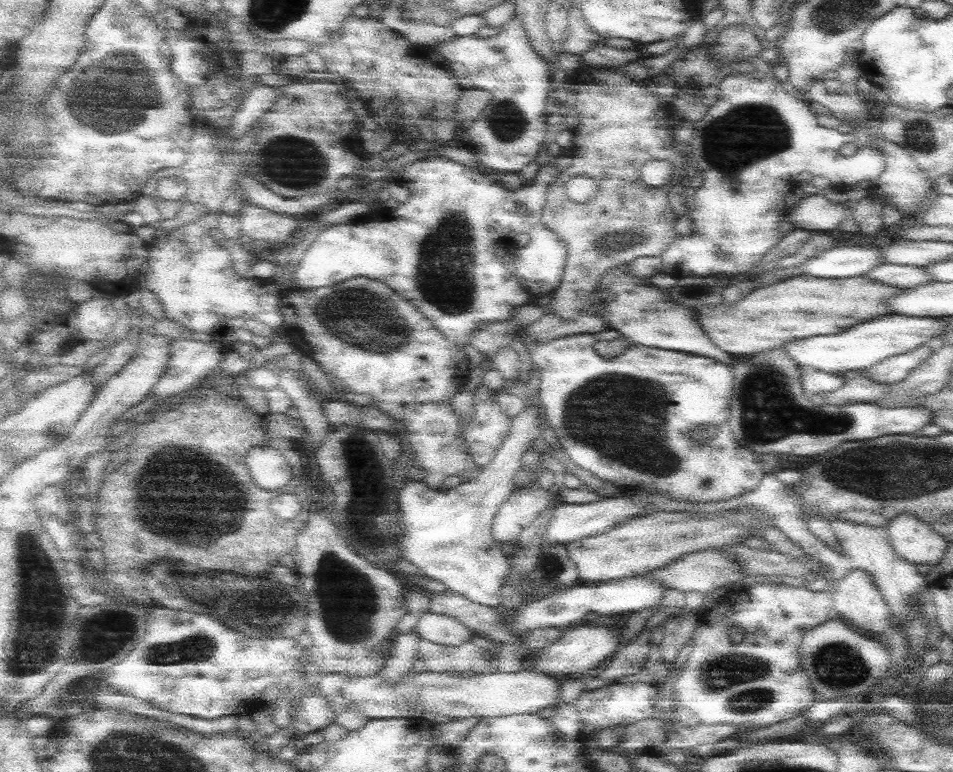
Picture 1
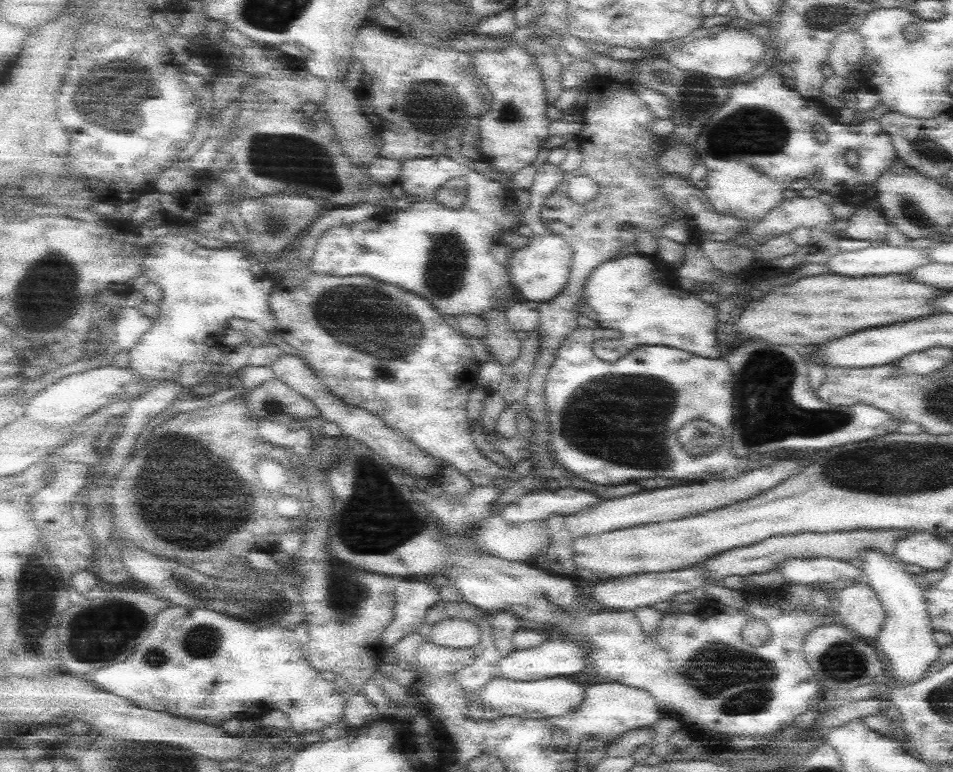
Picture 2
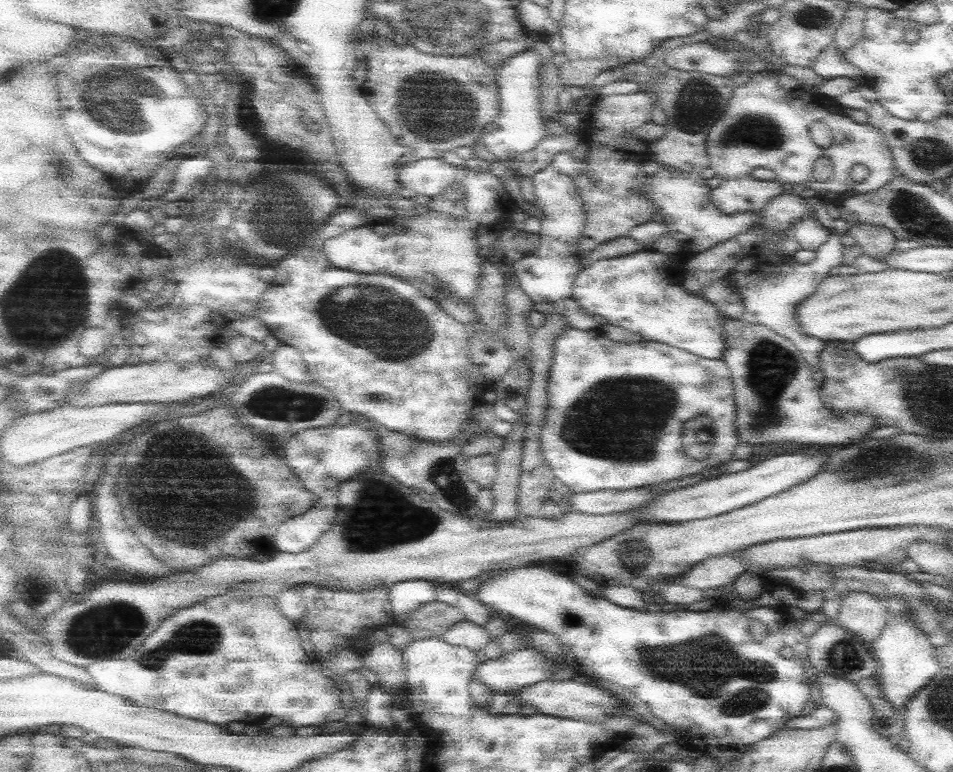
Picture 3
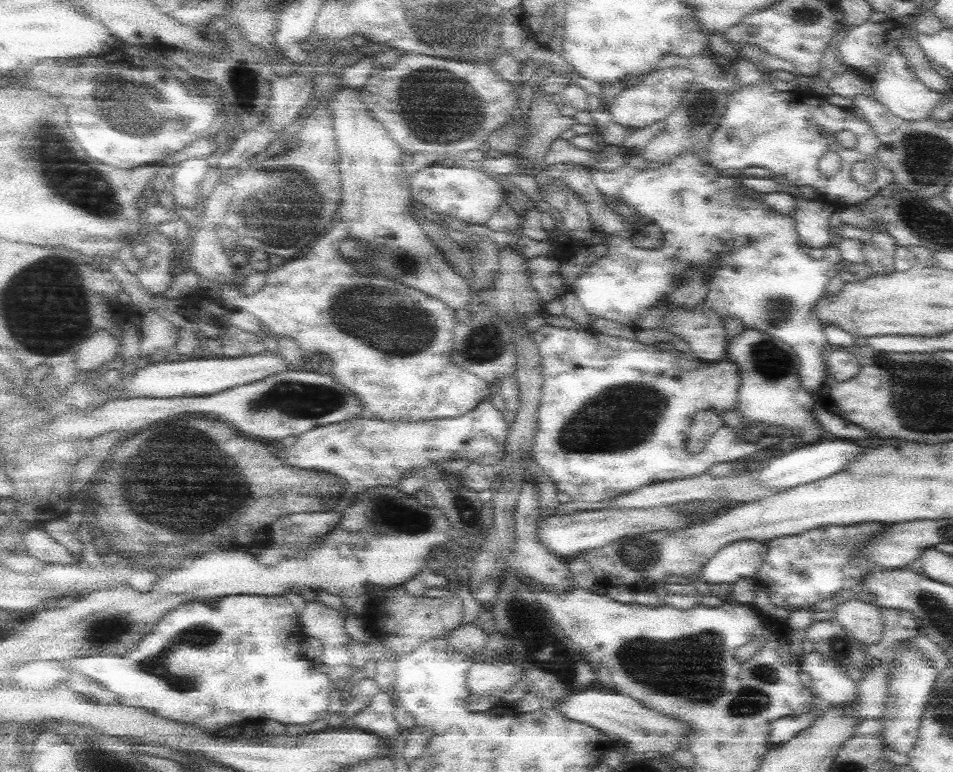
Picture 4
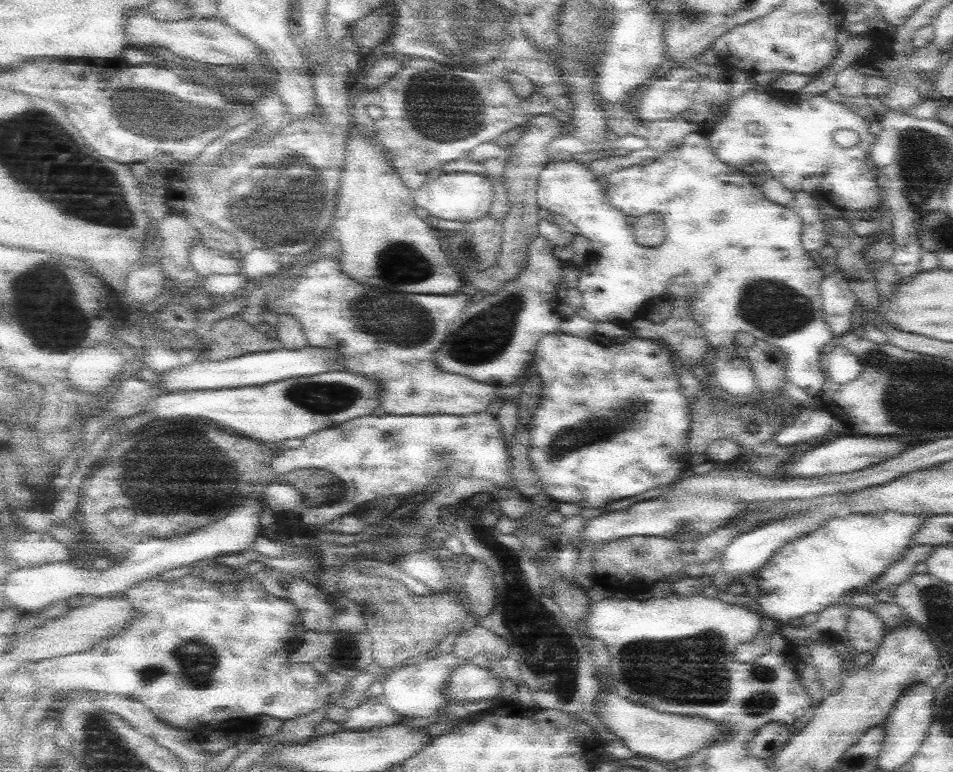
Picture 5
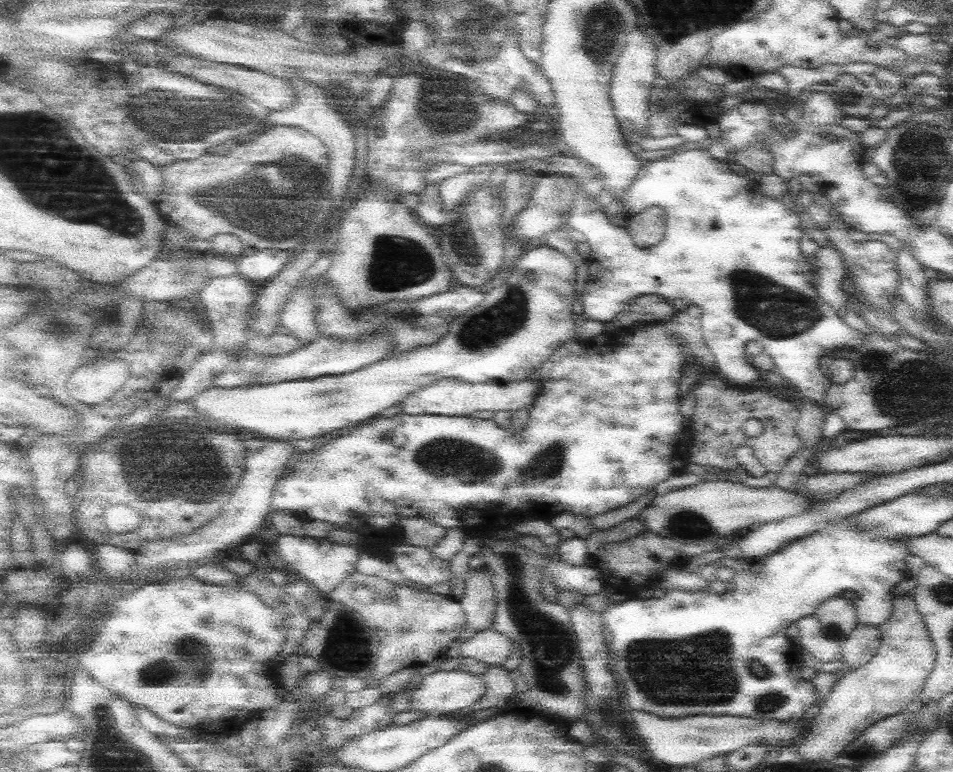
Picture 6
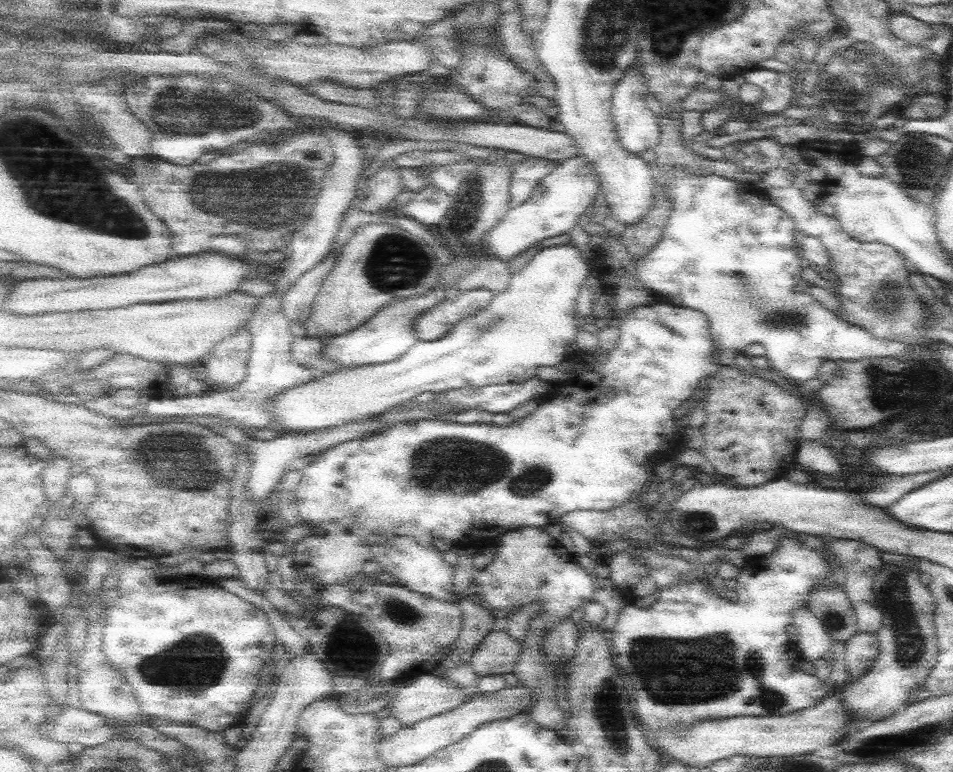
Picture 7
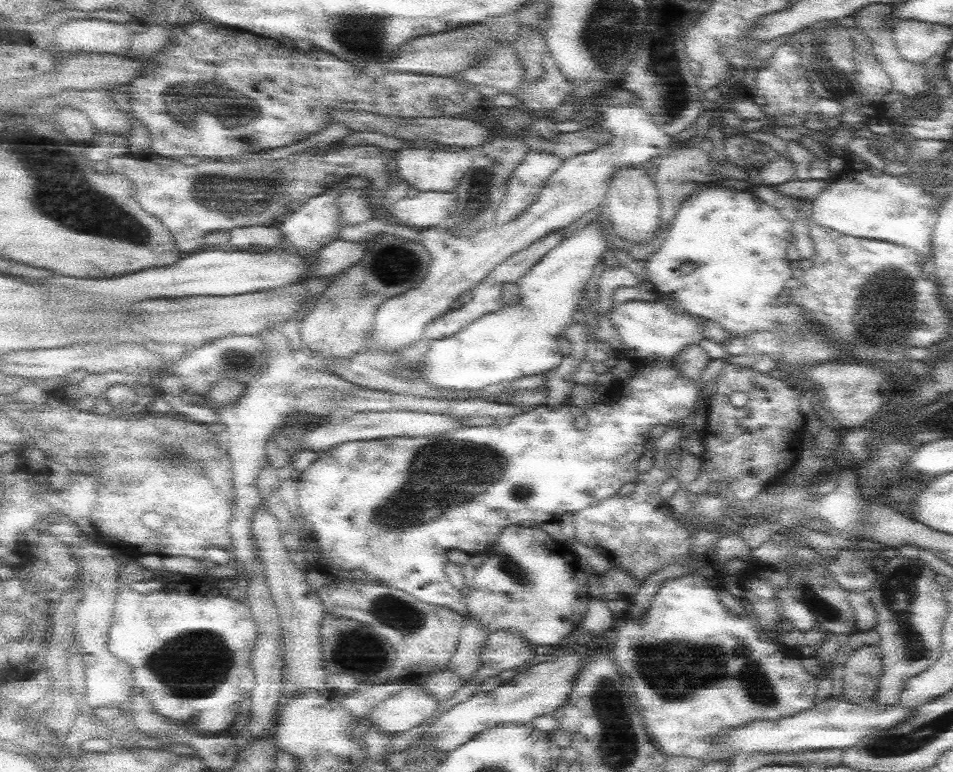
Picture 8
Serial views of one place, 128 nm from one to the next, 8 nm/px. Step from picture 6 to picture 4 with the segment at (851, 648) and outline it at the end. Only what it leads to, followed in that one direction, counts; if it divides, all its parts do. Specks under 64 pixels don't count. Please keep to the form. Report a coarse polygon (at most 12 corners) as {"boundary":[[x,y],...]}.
{"boundary":[[873,601],[836,607],[847,634],[864,647],[883,637],[882,609]]}

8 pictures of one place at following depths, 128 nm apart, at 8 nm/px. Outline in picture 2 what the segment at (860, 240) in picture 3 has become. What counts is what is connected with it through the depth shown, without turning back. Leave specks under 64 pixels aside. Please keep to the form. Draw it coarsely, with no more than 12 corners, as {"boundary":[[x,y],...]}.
{"boundary":[[858,206],[842,234],[872,245],[887,241],[885,216]]}

